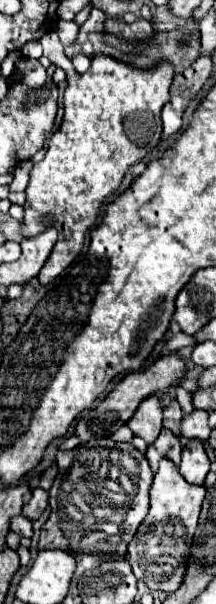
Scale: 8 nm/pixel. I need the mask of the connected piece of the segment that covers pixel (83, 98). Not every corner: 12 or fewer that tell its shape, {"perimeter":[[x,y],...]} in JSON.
{"perimeter":[[99,53],[67,73],[63,123],[25,191],[23,237],[53,215],[48,286],[107,197],[161,139],[169,61]]}

